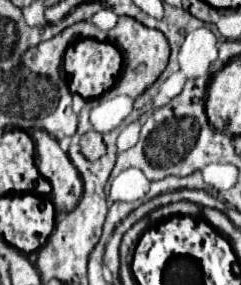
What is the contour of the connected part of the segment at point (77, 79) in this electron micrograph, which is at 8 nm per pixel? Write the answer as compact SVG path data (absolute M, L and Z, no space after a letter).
M85 38L85 40L69 46L65 52L65 58L63 58L63 68L65 68L65 74L69 76L69 90L83 96L85 100L97 98L103 92L107 92L117 82L121 64L123 64L121 52L113 44L91 40L91 38Z

